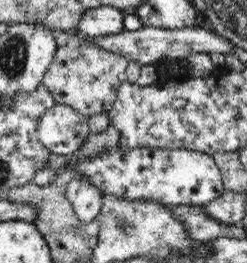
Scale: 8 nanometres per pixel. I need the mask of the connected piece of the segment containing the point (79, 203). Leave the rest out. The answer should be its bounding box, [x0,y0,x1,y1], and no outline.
[66,177,102,226]

